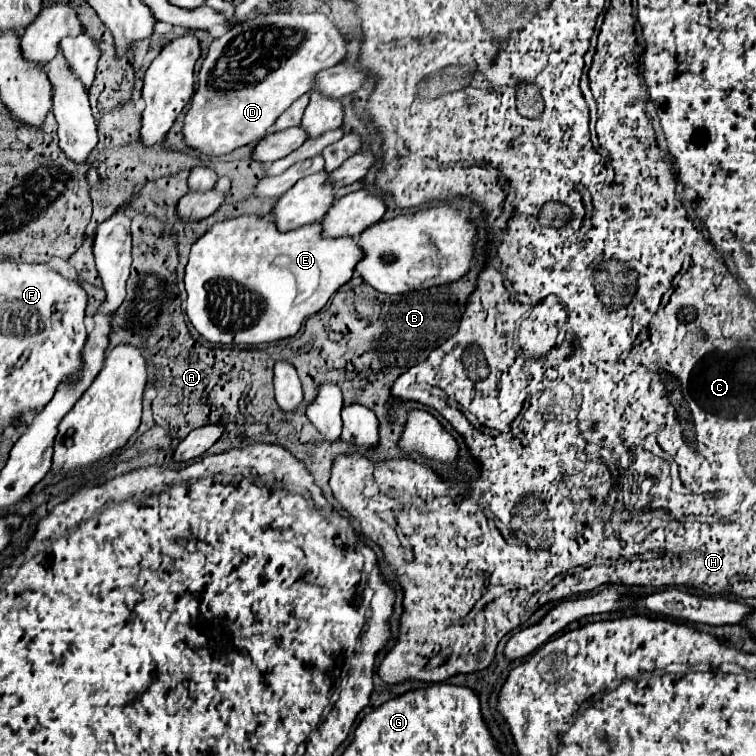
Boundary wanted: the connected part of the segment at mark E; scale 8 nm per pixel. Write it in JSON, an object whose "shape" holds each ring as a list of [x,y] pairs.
{"shape":[[[242,215],[216,223],[192,245],[186,265],[186,315],[194,329],[214,345],[258,345],[296,335],[302,321],[318,313],[328,299],[350,281],[354,267],[362,257],[362,251],[352,237],[330,239],[322,237],[320,231],[322,227],[312,223],[280,233],[272,221],[254,215]]]}

